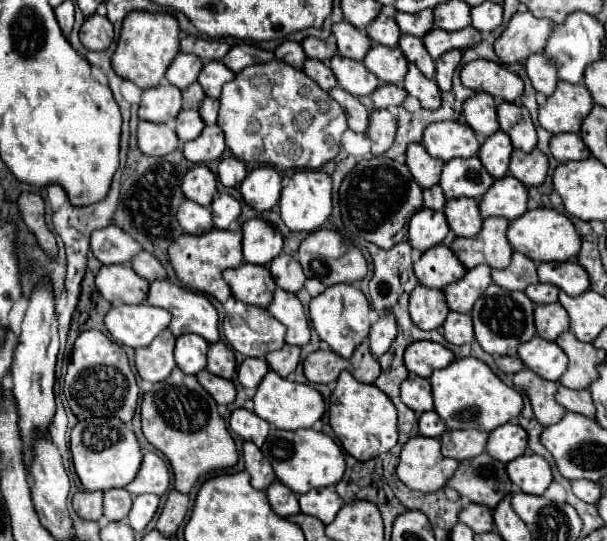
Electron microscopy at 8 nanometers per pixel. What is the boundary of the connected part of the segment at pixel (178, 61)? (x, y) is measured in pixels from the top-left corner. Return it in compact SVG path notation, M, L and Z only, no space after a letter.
M181 52L181 54L177 54L175 60L171 62L171 66L169 66L165 78L167 78L173 86L185 90L189 84L193 84L193 82L197 80L201 68L203 68L203 60L199 60L197 56L191 56L191 54L183 54L183 52Z

